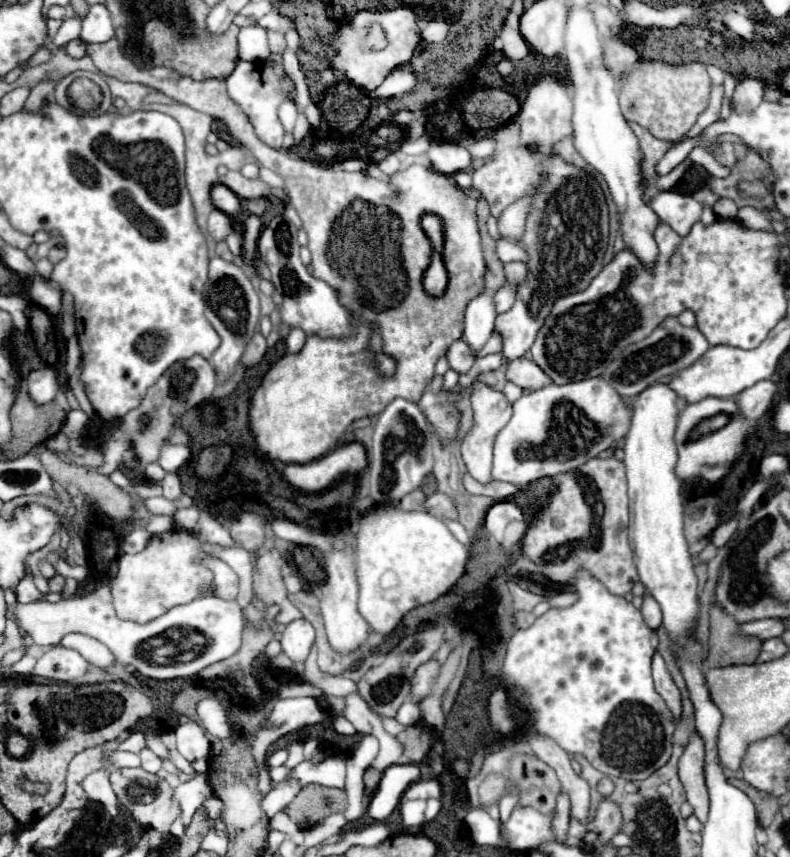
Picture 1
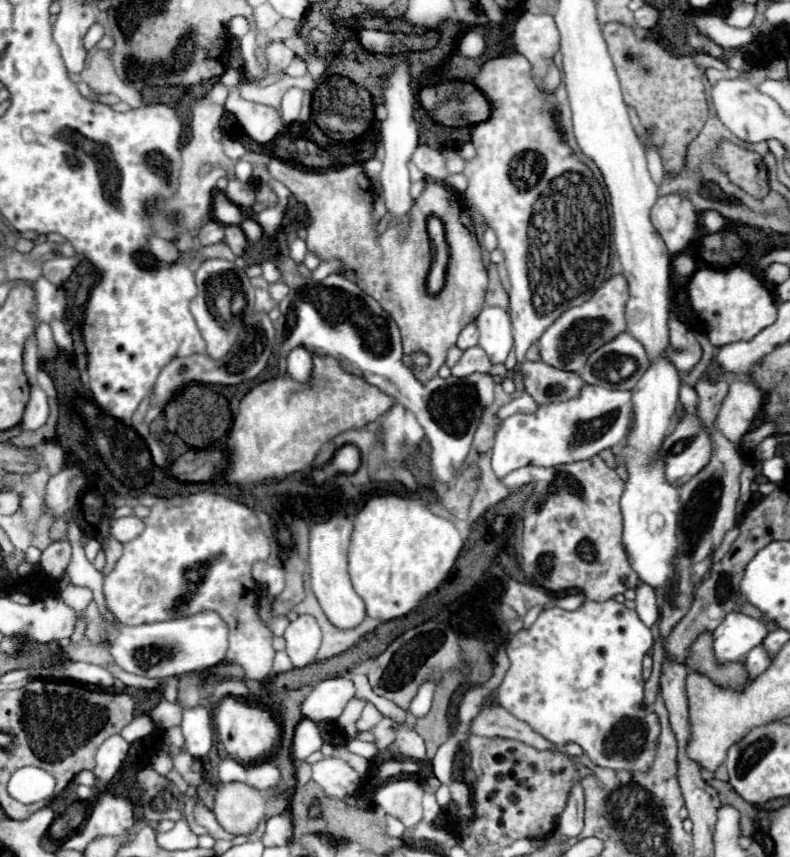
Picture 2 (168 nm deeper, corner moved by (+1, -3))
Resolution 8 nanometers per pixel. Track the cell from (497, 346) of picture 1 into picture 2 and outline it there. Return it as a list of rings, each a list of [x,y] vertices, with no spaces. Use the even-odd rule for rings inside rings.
[[[485,306],[475,320],[479,328],[479,346],[487,352],[493,364],[505,362],[513,348],[513,334],[509,314],[503,308]]]

